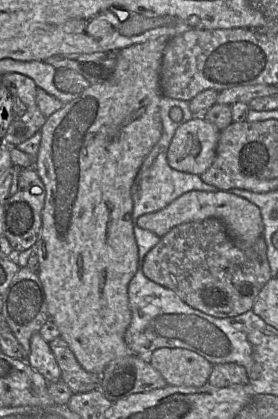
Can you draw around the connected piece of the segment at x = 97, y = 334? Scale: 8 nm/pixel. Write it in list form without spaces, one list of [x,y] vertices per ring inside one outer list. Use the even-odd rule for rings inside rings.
[[[159,38],[144,43],[131,45],[117,54],[117,64],[113,75],[103,83],[91,84],[74,100],[47,117],[41,127],[41,142],[35,158],[35,170],[44,183],[46,196],[42,210],[42,228],[40,237],[34,244],[39,259],[38,276],[43,286],[50,320],[60,331],[61,338],[66,341],[77,361],[88,372],[101,375],[106,367],[116,359],[132,354],[124,340],[132,314],[129,307],[128,285],[138,270],[138,245],[134,237],[132,211],[133,200],[131,187],[134,179],[148,153],[158,142],[162,134],[162,123],[159,113],[161,98],[160,68],[163,52],[169,38]]]

